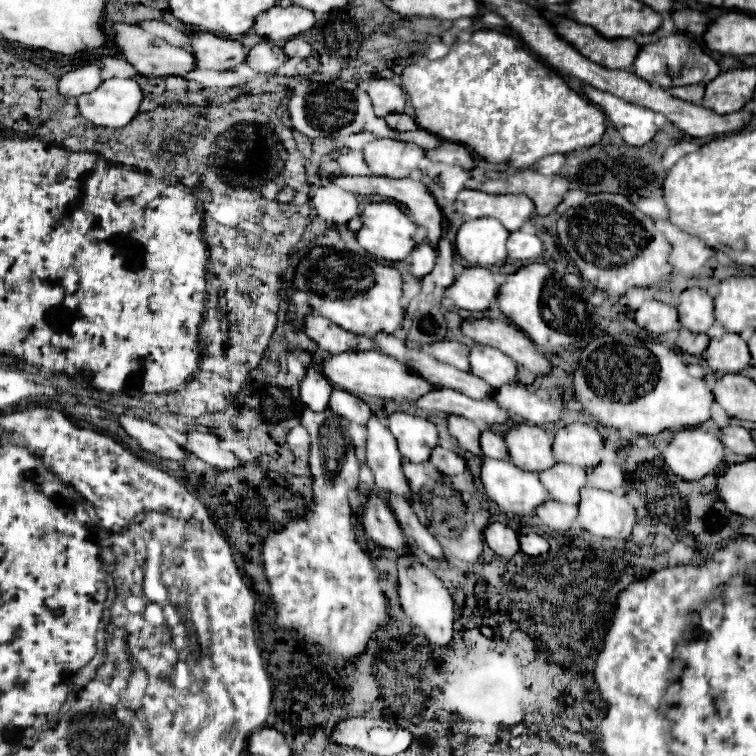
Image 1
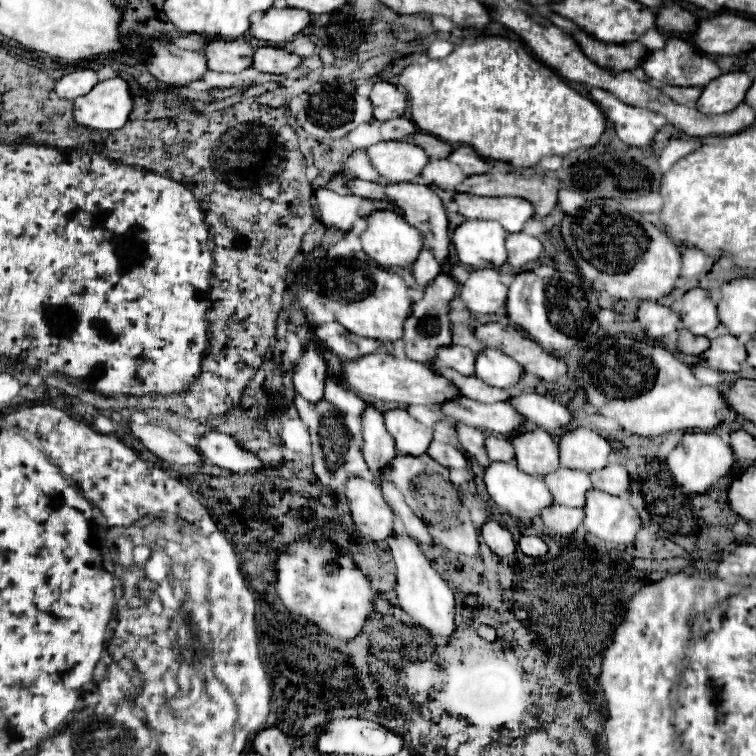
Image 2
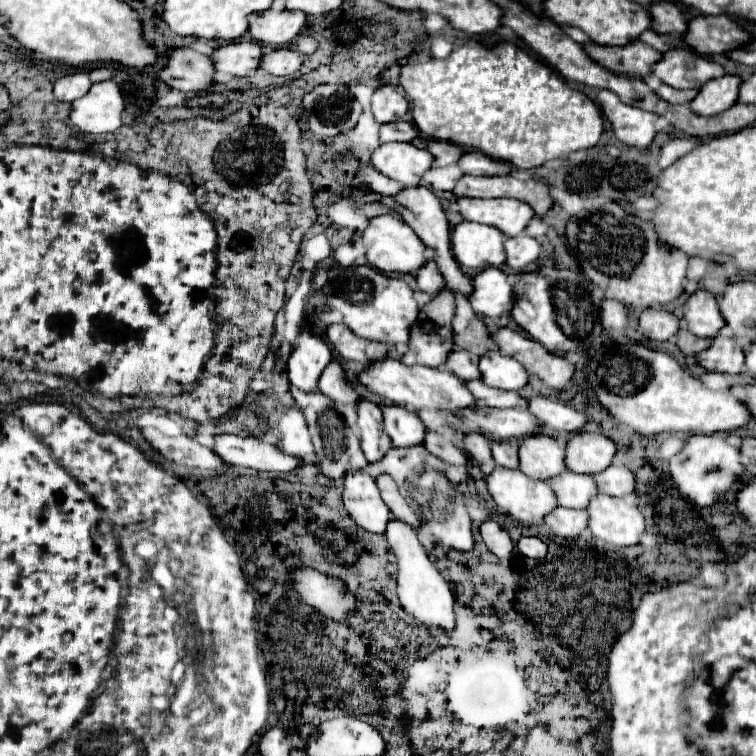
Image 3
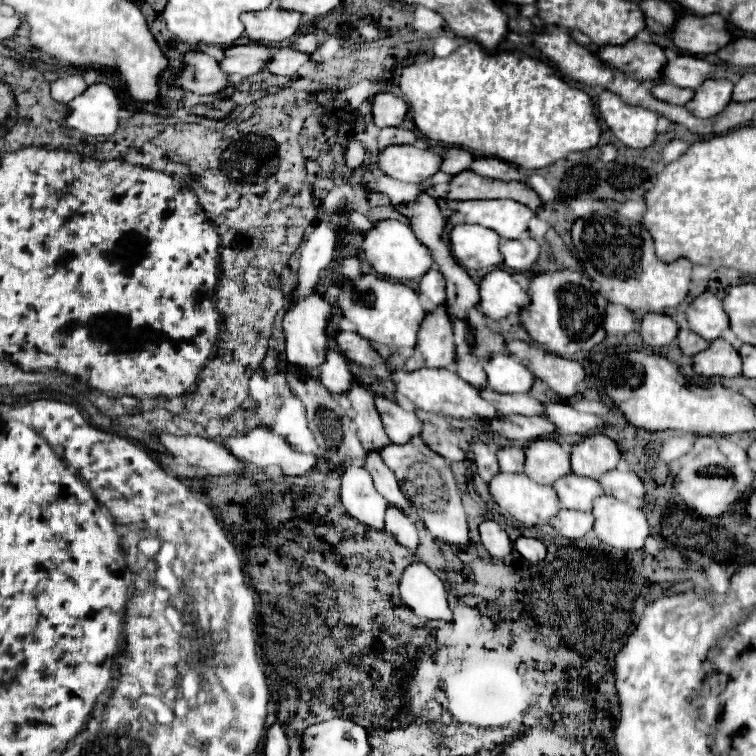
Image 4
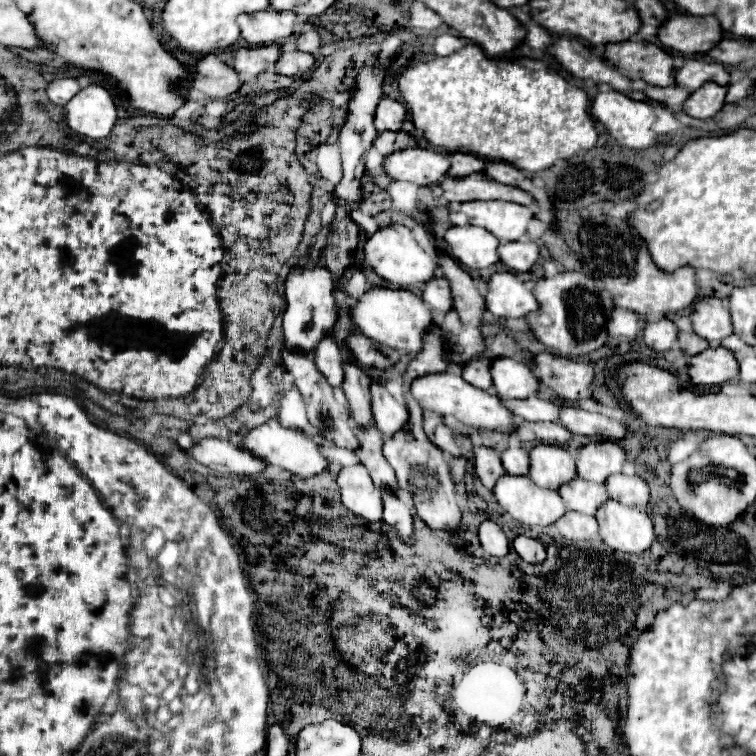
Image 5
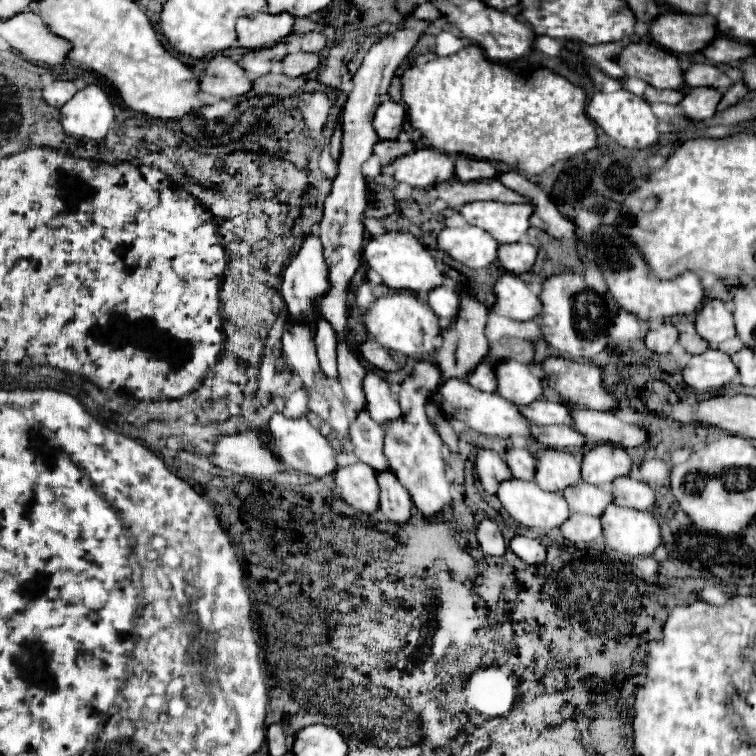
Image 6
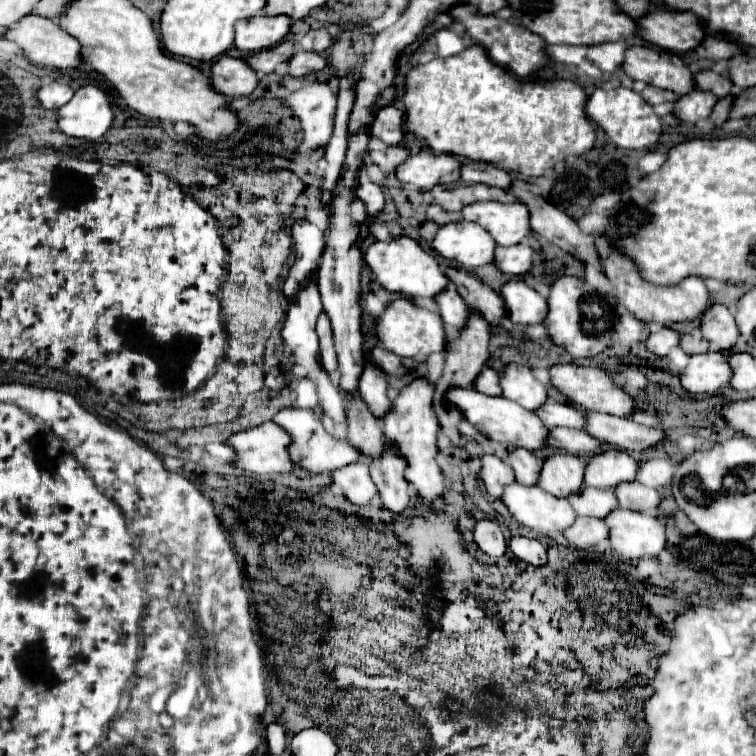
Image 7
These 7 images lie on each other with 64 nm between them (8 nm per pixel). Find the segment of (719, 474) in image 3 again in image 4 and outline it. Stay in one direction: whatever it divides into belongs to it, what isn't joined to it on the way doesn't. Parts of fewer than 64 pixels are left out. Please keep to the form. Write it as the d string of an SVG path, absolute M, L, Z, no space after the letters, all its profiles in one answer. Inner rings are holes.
M698 436L692 450L682 458L670 462L674 488L684 506L696 510L700 516L718 518L726 508L750 494L754 488L754 472L748 466L746 450L734 444L728 436Z

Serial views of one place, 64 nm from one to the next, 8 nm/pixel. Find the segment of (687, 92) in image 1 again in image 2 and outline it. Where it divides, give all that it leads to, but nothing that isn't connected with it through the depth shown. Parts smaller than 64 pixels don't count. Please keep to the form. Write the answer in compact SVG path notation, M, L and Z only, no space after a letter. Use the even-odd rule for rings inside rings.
M662 86L660 88L668 98L672 98L674 102L678 104L688 104L688 106L694 106L696 100L700 98L702 94L702 88L668 88L668 86Z

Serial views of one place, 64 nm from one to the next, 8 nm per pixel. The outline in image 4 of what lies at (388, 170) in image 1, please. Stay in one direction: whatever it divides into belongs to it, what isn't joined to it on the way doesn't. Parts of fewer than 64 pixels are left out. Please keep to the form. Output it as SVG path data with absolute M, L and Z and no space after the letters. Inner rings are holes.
M410 144L388 146L378 152L378 168L400 182L420 184L440 168L442 158L430 150L420 150Z

